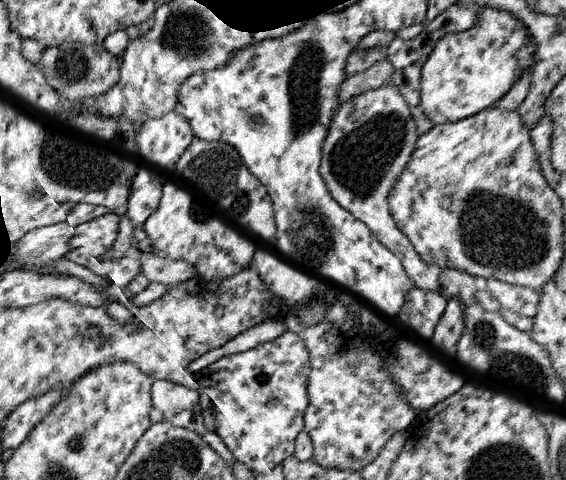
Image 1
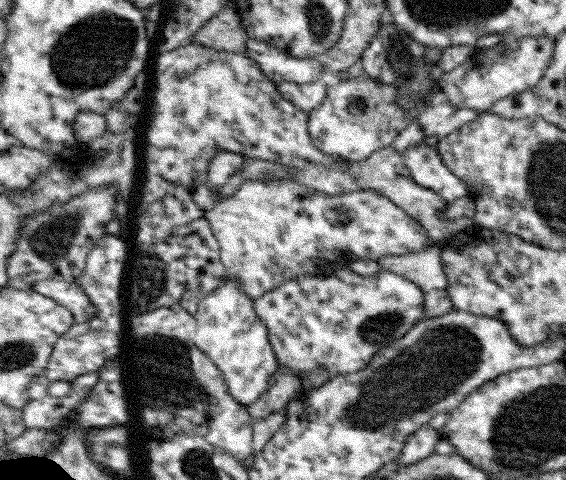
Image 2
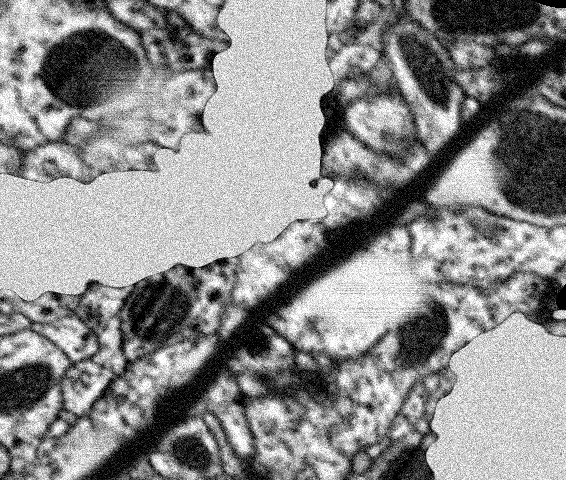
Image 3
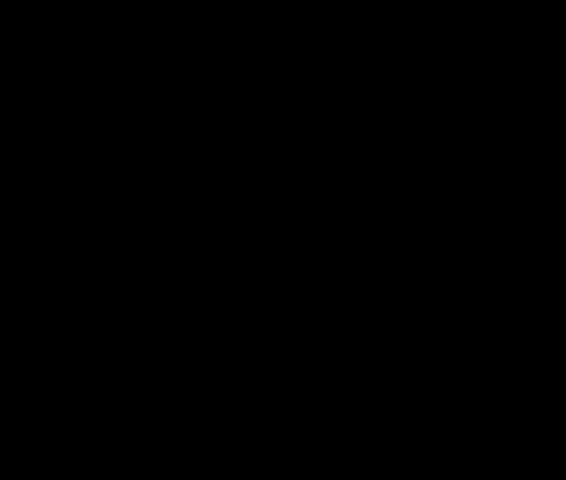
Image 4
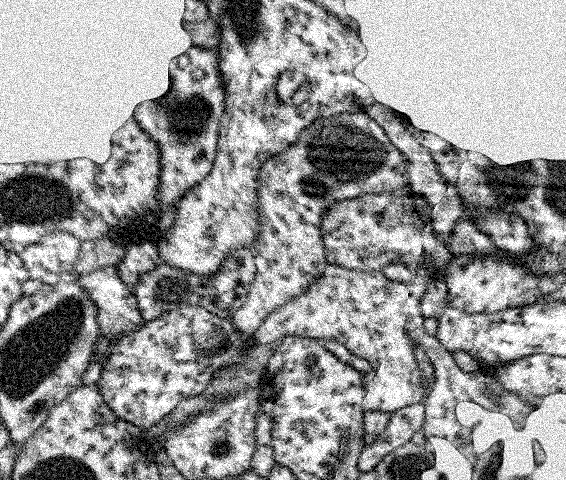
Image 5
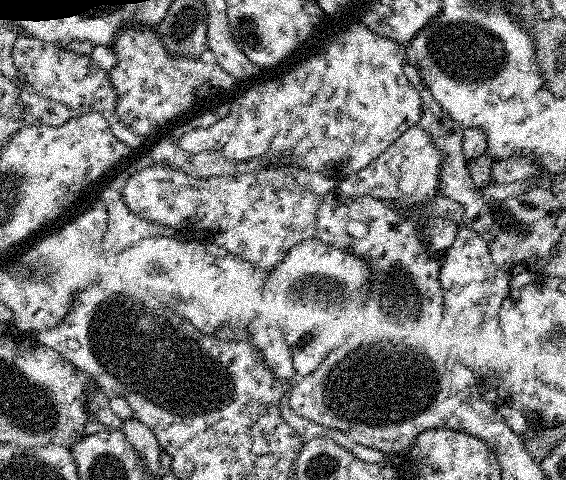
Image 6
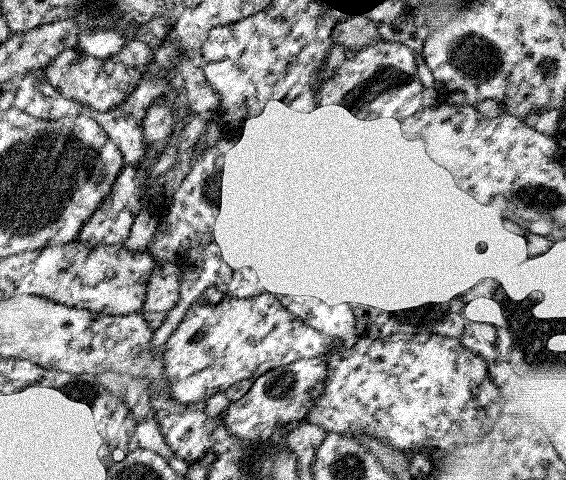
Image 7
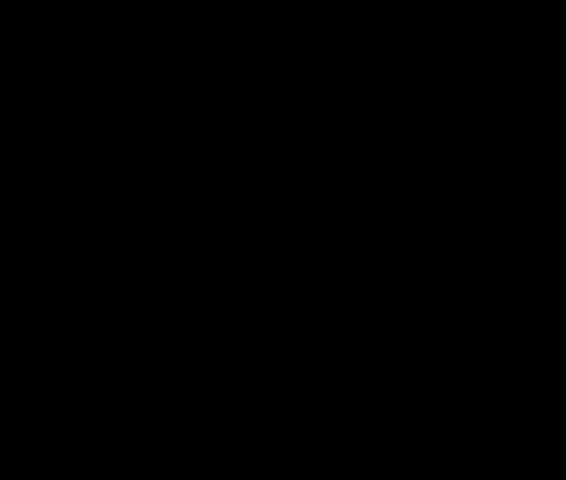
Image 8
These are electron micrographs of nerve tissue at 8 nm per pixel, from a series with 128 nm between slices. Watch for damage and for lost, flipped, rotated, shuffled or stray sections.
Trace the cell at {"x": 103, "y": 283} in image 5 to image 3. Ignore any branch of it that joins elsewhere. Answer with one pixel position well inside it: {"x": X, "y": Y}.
{"x": 69, "y": 335}

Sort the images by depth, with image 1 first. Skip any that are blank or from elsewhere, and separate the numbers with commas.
1, 5, 7, 3, 2, 6

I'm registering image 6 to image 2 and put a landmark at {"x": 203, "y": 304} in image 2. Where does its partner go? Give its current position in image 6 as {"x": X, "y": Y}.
{"x": 335, "y": 282}

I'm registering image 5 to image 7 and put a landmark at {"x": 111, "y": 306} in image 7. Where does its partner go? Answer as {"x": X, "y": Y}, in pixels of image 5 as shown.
{"x": 474, "y": 308}

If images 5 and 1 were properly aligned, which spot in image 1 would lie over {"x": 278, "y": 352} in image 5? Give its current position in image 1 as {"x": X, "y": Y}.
{"x": 303, "y": 345}

